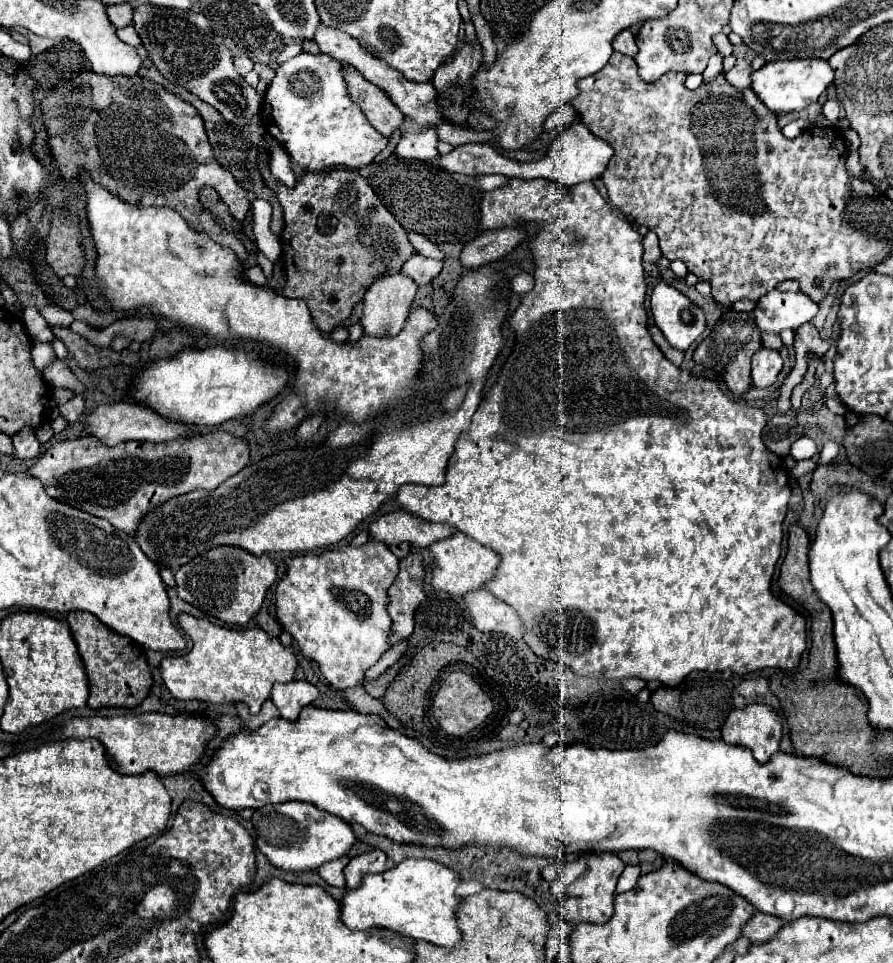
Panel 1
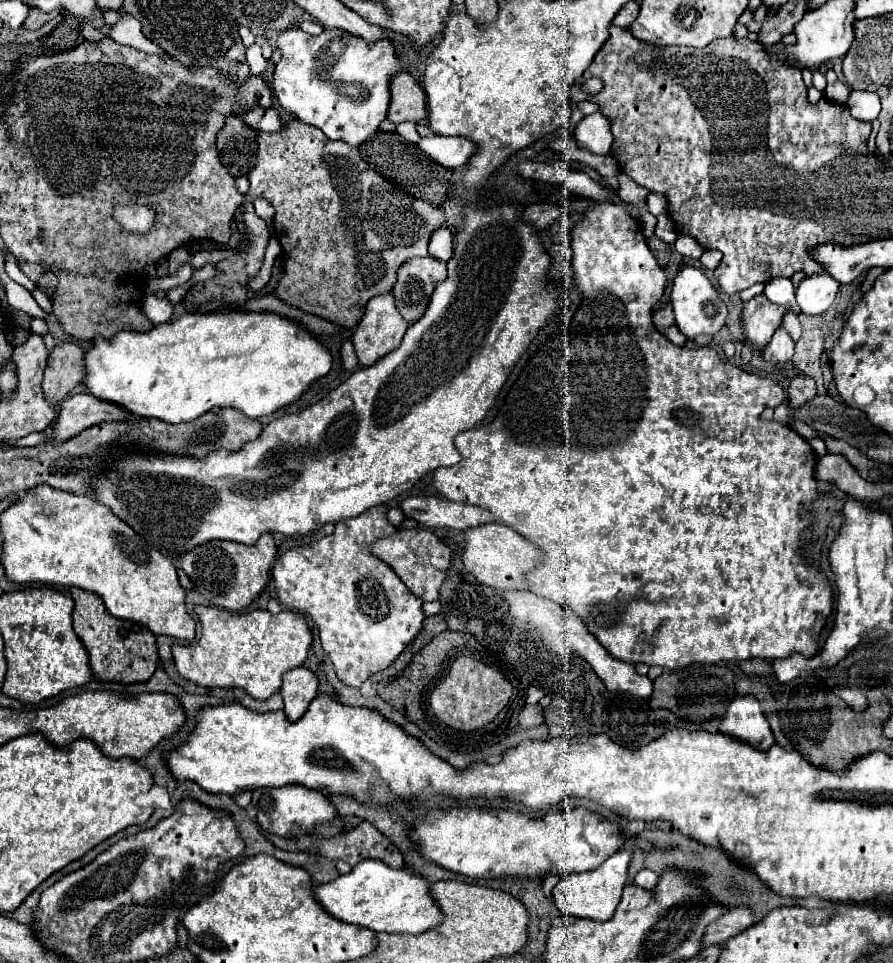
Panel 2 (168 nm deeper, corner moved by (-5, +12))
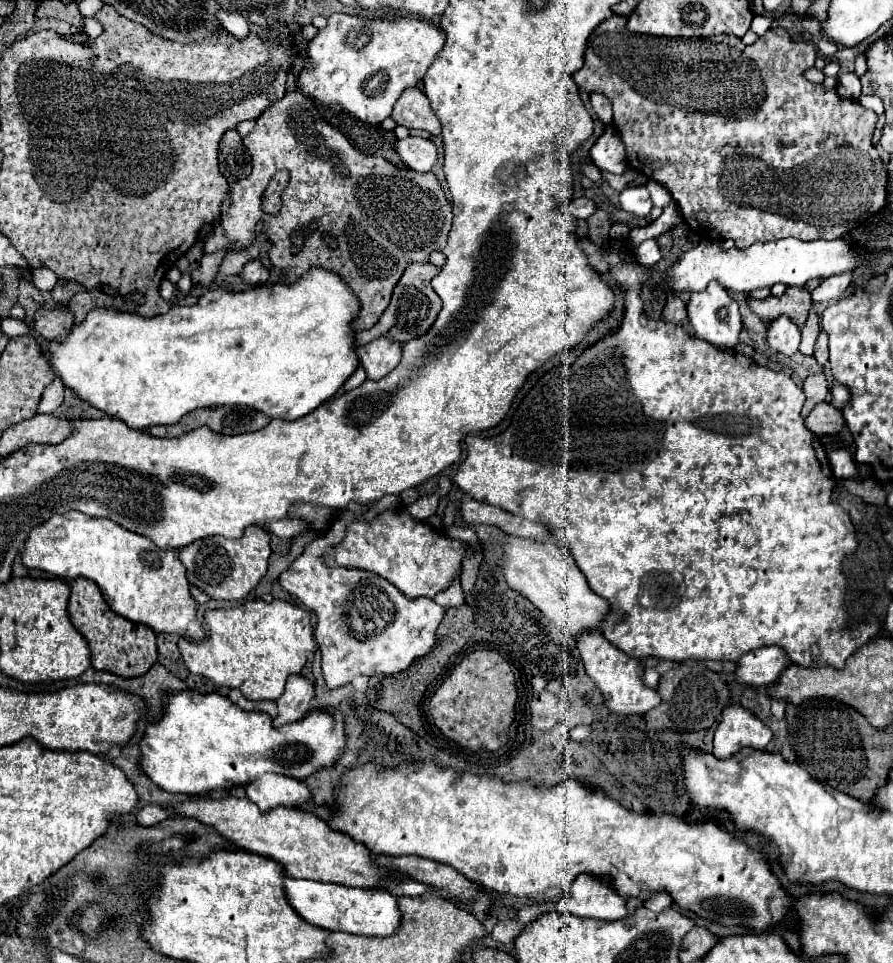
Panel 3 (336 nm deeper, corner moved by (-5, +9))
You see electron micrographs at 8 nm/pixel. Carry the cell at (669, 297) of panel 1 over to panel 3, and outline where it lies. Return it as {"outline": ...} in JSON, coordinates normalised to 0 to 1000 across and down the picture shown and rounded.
{"outline":[[[794,293],[787,303],[776,303],[769,326],[781,351],[801,359],[825,359],[832,341],[828,318],[805,293]]]}

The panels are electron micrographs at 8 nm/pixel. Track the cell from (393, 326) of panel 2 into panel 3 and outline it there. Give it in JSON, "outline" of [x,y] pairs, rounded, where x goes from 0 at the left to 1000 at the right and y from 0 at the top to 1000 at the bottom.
{"outline":[[[422,351],[406,361],[402,361],[404,380],[411,386],[413,395],[424,395],[436,388],[449,374],[449,357],[438,355],[436,351]]]}

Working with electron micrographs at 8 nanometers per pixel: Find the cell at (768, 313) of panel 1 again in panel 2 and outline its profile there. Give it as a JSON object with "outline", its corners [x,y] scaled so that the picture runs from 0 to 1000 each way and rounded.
{"outline":[[[910,286],[901,288],[890,300],[892,317],[901,327],[919,327],[924,325],[940,300],[940,294],[931,286]]]}

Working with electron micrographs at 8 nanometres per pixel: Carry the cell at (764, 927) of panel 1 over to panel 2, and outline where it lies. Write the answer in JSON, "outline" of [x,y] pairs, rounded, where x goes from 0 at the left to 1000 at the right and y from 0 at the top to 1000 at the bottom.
{"outline":[[[821,942],[810,952],[805,952],[801,958],[792,963],[792,969],[787,973],[787,983],[812,979],[819,973],[828,971],[832,965],[839,965],[845,956],[848,954],[839,942]]]}

